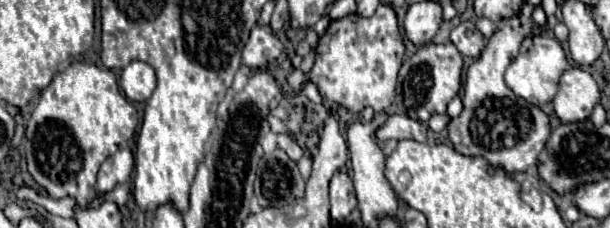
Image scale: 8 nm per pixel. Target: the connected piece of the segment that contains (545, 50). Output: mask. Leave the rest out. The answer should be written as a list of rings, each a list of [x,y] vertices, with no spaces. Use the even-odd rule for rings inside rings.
[[[528,37],[522,41],[520,45],[520,53],[518,57],[512,61],[512,65],[506,69],[506,85],[520,95],[522,99],[526,99],[532,105],[544,105],[548,101],[554,99],[556,89],[558,89],[558,79],[562,75],[562,71],[568,67],[568,59],[566,53],[562,49],[562,45],[552,39],[552,37]]]

